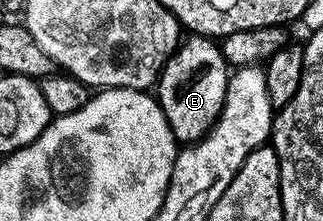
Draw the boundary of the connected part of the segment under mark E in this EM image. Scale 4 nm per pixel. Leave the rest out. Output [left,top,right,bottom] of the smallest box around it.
[154,36,230,142]

